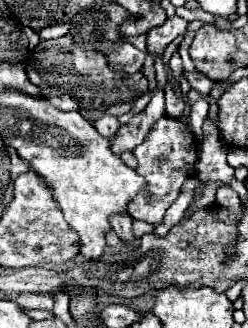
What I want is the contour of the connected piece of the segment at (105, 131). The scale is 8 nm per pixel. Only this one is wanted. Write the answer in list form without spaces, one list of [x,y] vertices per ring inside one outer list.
[[[106,114],[106,116],[98,118],[98,130],[100,130],[100,134],[102,134],[104,138],[112,138],[118,128],[120,128],[120,122],[118,122],[114,116]]]

